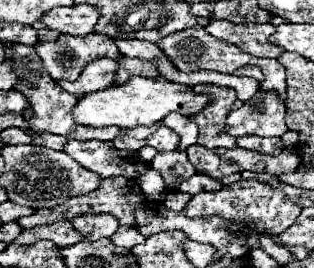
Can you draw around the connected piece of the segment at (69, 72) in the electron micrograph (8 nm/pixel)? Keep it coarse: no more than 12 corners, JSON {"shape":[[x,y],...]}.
{"shape":[[98,33],[60,35],[36,53],[56,81],[76,81],[100,57],[120,57]]}

